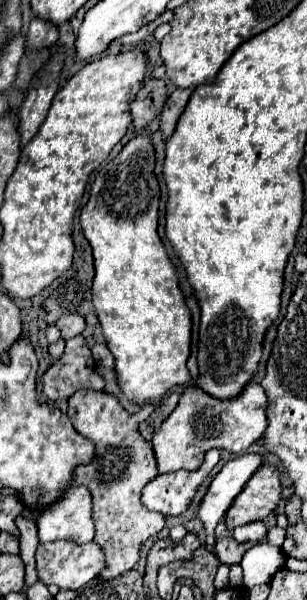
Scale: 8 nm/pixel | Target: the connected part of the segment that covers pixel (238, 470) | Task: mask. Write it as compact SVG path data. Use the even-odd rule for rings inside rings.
M244 453L228 461L210 483L208 493L198 509L198 517L202 519L206 535L208 535L206 539L208 551L214 549L214 541L216 541L214 529L218 521L226 515L236 495L244 489L246 481L258 471L258 467L262 467L262 463L264 463L264 457L260 453Z

